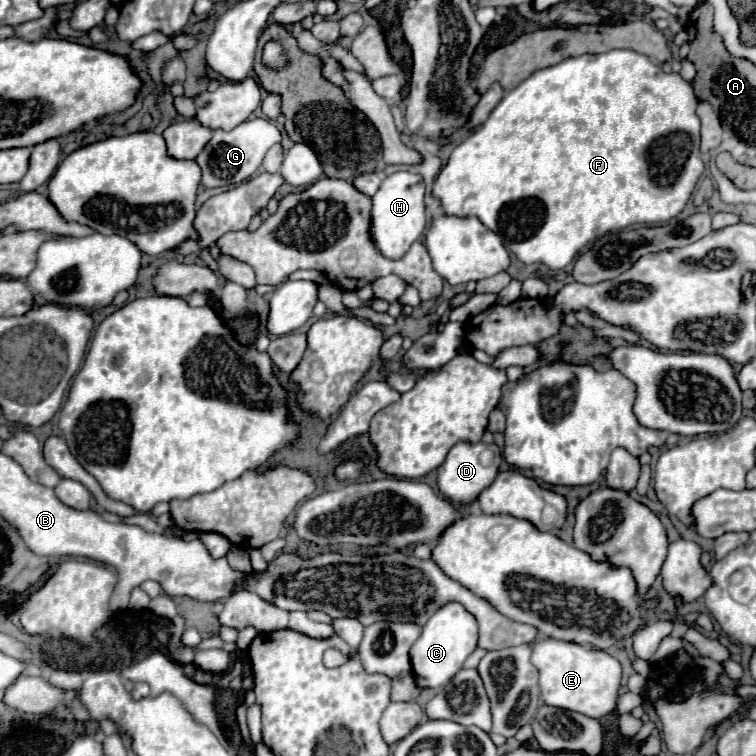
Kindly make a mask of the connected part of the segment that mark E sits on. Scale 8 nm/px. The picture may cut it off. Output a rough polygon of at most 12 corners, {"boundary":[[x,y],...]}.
{"boundary":[[532,644],[548,706],[602,718],[622,670],[604,650]]}

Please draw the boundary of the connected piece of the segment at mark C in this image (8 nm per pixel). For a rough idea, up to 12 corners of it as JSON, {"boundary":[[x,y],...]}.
{"boundary":[[444,604],[410,650],[420,688],[442,688],[474,652],[476,618]]}

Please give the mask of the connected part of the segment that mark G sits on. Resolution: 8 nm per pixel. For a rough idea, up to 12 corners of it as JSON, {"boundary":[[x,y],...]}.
{"boundary":[[270,120],[214,130],[196,158],[206,188],[232,186],[282,140]]}

